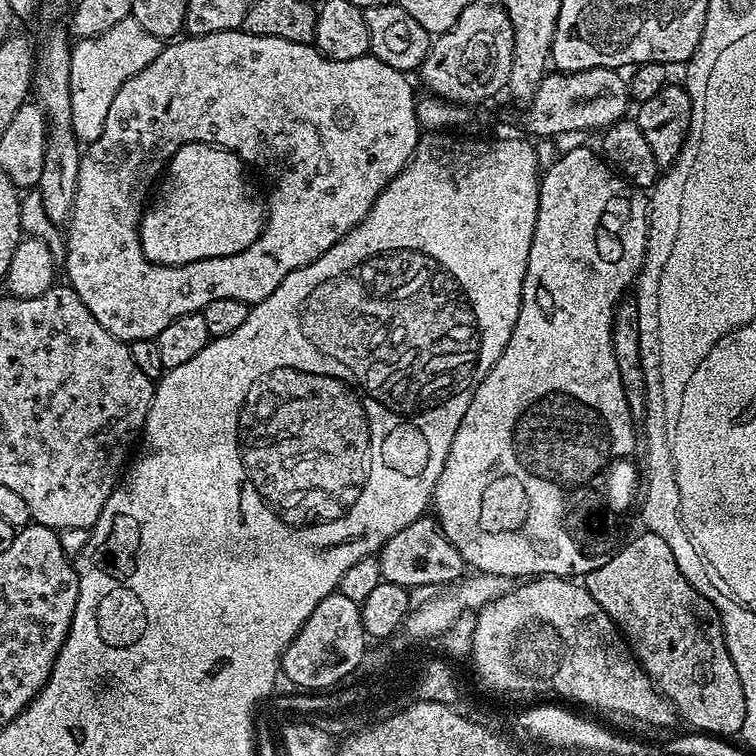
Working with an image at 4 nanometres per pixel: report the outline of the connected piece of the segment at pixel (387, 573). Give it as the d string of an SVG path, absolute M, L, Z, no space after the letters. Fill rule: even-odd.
M428 514L419 516L410 522L410 526L398 530L390 542L380 547L378 559L382 566L382 580L394 582L409 590L430 585L451 586L466 572L462 554L454 548L450 538L446 538L437 520Z

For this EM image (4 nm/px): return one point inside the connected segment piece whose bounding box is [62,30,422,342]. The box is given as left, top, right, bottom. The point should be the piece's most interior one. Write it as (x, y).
(329, 135)

